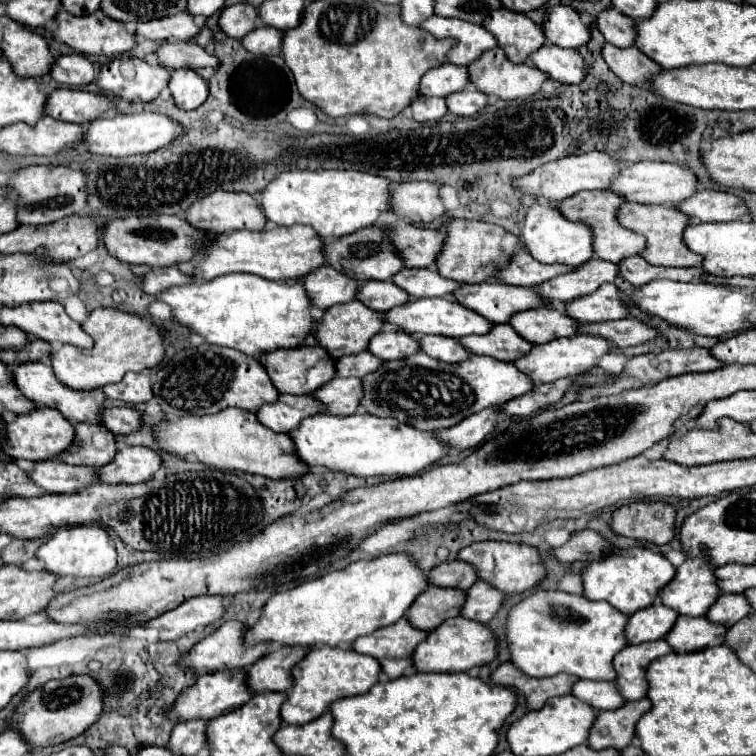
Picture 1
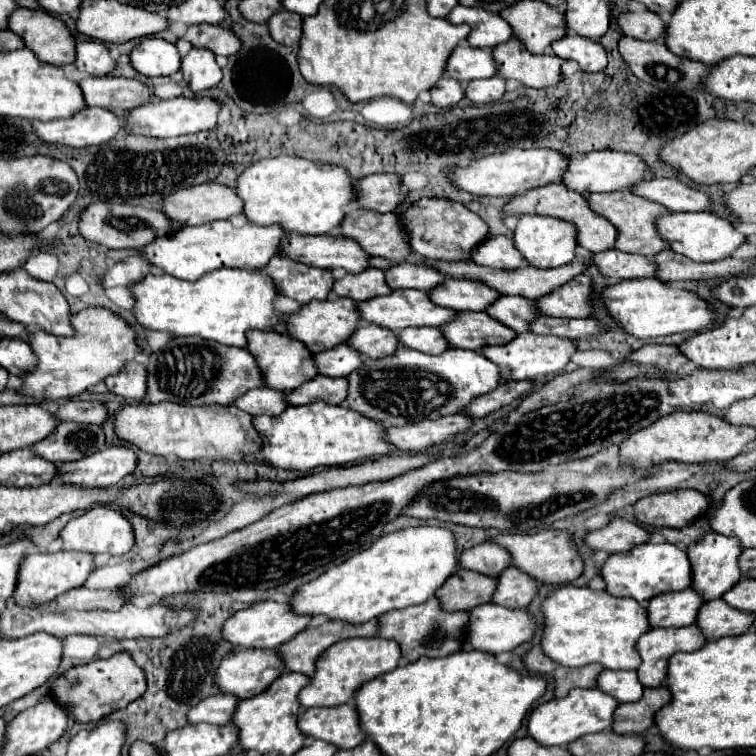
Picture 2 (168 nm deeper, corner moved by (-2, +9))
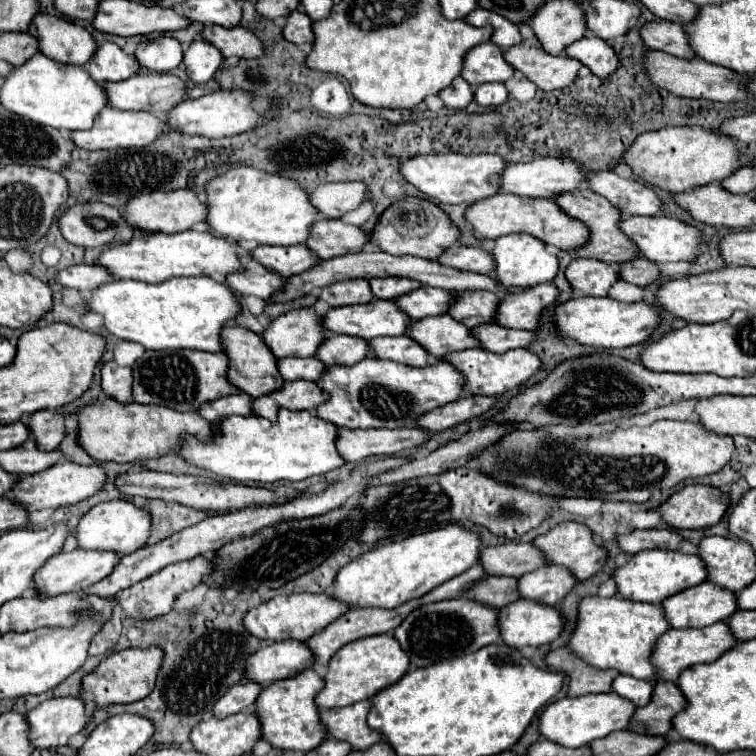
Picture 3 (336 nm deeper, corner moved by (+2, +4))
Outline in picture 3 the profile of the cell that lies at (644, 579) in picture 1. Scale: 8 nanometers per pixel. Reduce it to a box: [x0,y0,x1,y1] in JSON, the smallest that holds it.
[612,549,706,603]

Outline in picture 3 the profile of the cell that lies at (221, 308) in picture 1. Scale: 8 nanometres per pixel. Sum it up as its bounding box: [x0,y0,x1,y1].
[88,275,242,351]

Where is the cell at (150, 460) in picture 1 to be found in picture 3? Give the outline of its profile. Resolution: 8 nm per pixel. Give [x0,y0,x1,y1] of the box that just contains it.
[14,461,108,509]

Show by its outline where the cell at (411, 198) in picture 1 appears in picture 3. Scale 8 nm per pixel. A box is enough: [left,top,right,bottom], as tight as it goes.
[310,181,368,219]

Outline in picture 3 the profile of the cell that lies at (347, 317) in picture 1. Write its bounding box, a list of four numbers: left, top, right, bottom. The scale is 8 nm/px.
[264,307,326,357]

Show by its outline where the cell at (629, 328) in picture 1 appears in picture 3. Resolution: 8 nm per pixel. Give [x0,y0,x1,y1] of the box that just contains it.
[472,323,536,353]

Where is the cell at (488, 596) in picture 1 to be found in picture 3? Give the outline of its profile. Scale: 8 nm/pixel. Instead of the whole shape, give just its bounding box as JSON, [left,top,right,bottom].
[516,567,576,605]

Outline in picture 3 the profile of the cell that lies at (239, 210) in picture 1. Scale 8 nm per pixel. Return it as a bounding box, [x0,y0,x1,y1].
[124,189,204,233]

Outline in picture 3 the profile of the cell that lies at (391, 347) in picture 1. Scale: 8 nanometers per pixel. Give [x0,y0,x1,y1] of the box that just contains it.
[318,335,368,365]

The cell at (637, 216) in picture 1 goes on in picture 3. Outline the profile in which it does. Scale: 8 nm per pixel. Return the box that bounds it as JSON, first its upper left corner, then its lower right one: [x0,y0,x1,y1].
[556,189,640,265]

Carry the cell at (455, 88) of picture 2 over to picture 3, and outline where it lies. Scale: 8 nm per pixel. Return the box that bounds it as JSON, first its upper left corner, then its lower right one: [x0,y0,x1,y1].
[438,77,474,109]

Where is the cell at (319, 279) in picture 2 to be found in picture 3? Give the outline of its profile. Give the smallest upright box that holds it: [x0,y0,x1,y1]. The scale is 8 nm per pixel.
[226,255,288,301]

